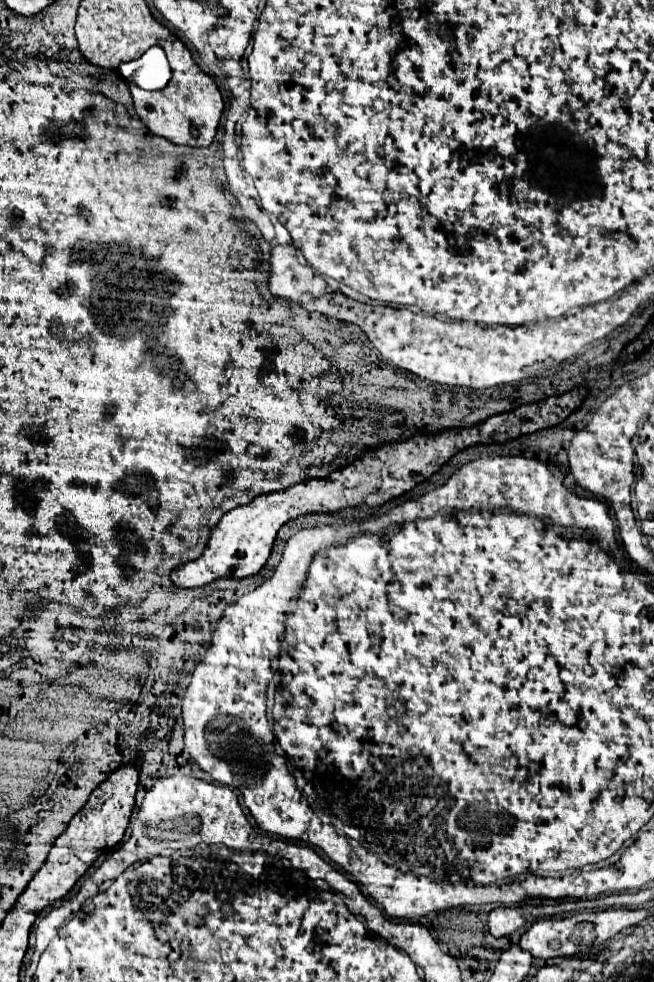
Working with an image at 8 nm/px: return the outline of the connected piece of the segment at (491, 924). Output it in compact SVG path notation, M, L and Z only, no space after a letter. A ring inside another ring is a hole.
M496 908L488 914L488 930L494 938L510 936L514 930L526 924L522 908Z

